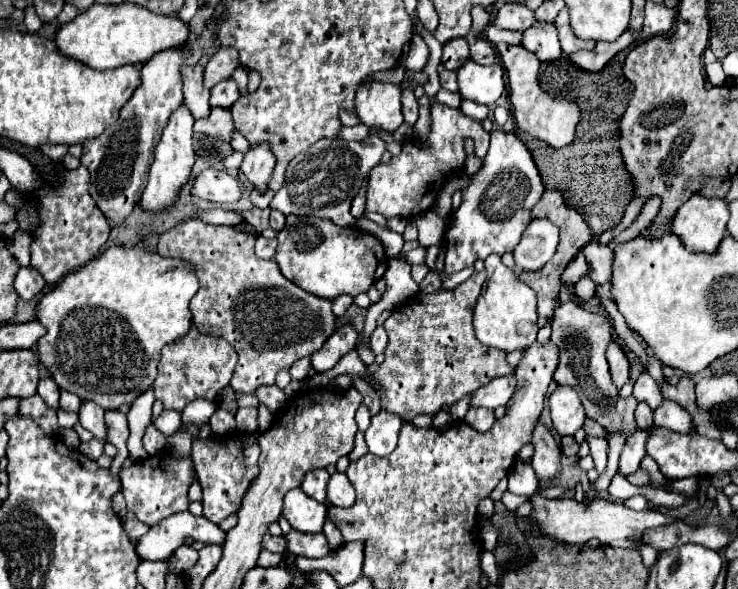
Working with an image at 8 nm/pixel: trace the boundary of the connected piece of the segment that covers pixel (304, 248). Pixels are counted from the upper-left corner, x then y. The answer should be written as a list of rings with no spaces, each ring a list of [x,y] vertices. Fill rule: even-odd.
[[[290,214],[286,216],[286,224],[278,232],[276,240],[278,246],[274,262],[282,276],[302,290],[326,300],[334,300],[342,294],[358,296],[368,292],[368,288],[378,282],[388,268],[388,256],[380,238],[356,226],[338,226],[324,218]]]

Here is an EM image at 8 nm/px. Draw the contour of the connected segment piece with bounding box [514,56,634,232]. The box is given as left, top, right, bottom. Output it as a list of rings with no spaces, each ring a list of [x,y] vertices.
[[[568,56],[552,62],[542,62],[538,82],[540,88],[550,96],[566,96],[580,106],[582,120],[576,126],[576,138],[572,144],[552,150],[544,142],[534,140],[520,130],[514,130],[514,134],[530,150],[542,176],[544,188],[560,190],[568,206],[582,212],[586,220],[598,218],[600,232],[612,230],[622,220],[624,210],[634,196],[632,178],[622,162],[618,148],[618,118],[622,118],[632,98],[632,84],[622,74],[622,56],[612,58],[610,64],[606,64],[600,72],[586,72],[570,62]]]

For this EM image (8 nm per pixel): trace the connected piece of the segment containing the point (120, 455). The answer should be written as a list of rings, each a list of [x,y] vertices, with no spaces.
[[[116,410],[106,412],[106,426],[108,426],[108,442],[112,442],[117,449],[117,454],[109,471],[114,476],[119,476],[123,462],[128,458],[128,450],[126,450],[126,438],[128,438],[126,414],[120,414]]]

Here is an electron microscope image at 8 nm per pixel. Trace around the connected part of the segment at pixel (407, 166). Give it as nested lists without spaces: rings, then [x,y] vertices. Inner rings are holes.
[[[432,102],[430,108],[432,128],[428,136],[428,146],[420,146],[418,142],[408,142],[402,146],[400,156],[392,156],[388,164],[378,164],[370,170],[370,180],[366,188],[366,212],[378,212],[386,218],[402,216],[414,218],[420,212],[428,210],[442,184],[453,174],[453,170],[461,170],[466,158],[466,140],[472,142],[474,154],[484,158],[488,152],[490,134],[482,128],[480,122],[464,116],[460,110],[452,110],[440,102]]]

